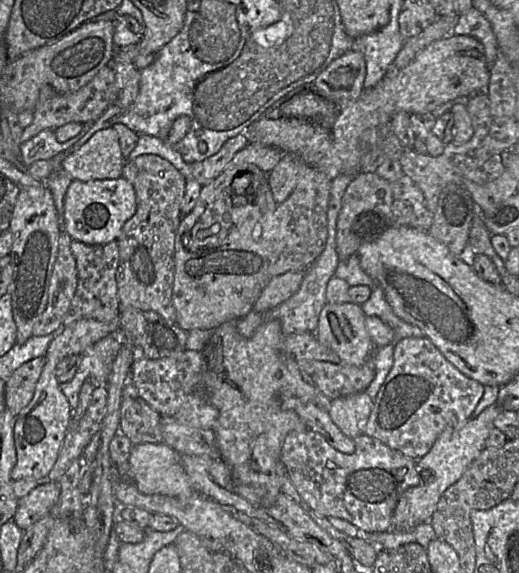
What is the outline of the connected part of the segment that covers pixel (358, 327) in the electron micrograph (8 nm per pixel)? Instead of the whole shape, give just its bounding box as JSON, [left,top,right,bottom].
[314,304,372,366]

